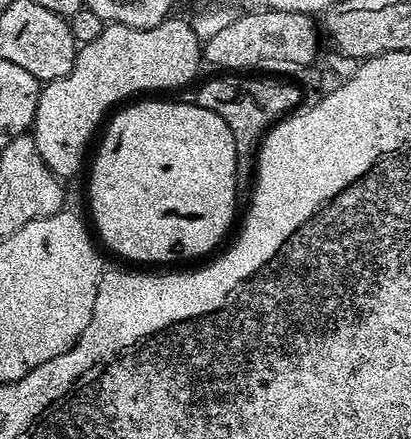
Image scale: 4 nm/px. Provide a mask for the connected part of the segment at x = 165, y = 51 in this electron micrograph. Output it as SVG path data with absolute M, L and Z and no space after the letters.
M166 19L150 29L106 24L103 35L99 35L99 39L78 48L70 73L48 82L42 88L37 114L31 126L31 136L35 145L39 147L39 155L43 163L47 163L47 167L55 176L68 179L80 171L81 164L83 169L91 149L91 142L98 130L102 128L107 114L114 107L138 95L152 94L149 93L152 89L181 89L184 85L191 84L193 80L194 82L198 80L197 72L203 69L203 42L196 37L192 24L188 20L173 20Z

